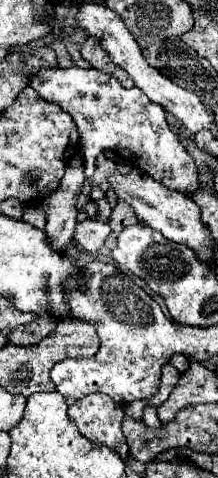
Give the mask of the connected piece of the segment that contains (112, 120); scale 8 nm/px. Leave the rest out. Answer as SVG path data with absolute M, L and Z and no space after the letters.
M46 67L36 71L28 83L40 99L48 103L58 103L62 111L70 113L84 153L84 173L91 186L95 173L94 161L100 151L117 151L154 181L176 191L196 191L198 189L198 167L178 137L166 123L166 111L152 103L138 87L124 89L118 79L104 75L96 69L80 67Z

